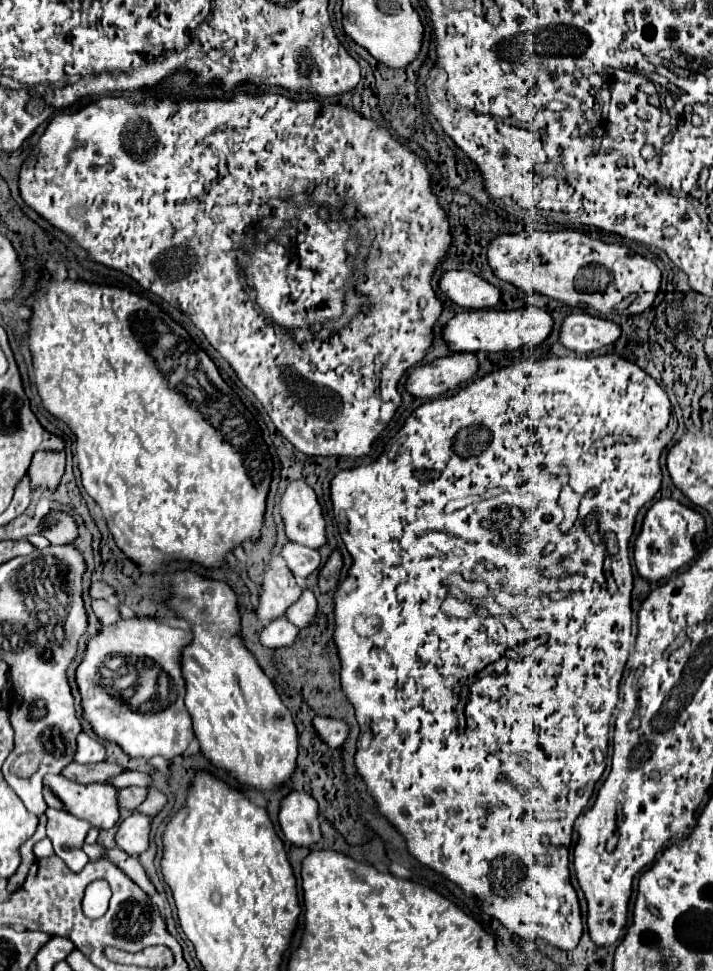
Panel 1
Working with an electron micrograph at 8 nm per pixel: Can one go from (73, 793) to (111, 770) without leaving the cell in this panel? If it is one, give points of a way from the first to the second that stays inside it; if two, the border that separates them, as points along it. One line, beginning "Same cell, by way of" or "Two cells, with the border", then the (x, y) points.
Two cells, with the border (59, 775), (65, 776), (66, 778), (68, 778), (68, 780), (73, 780), (78, 784), (88, 785), (93, 783), (109, 783)

